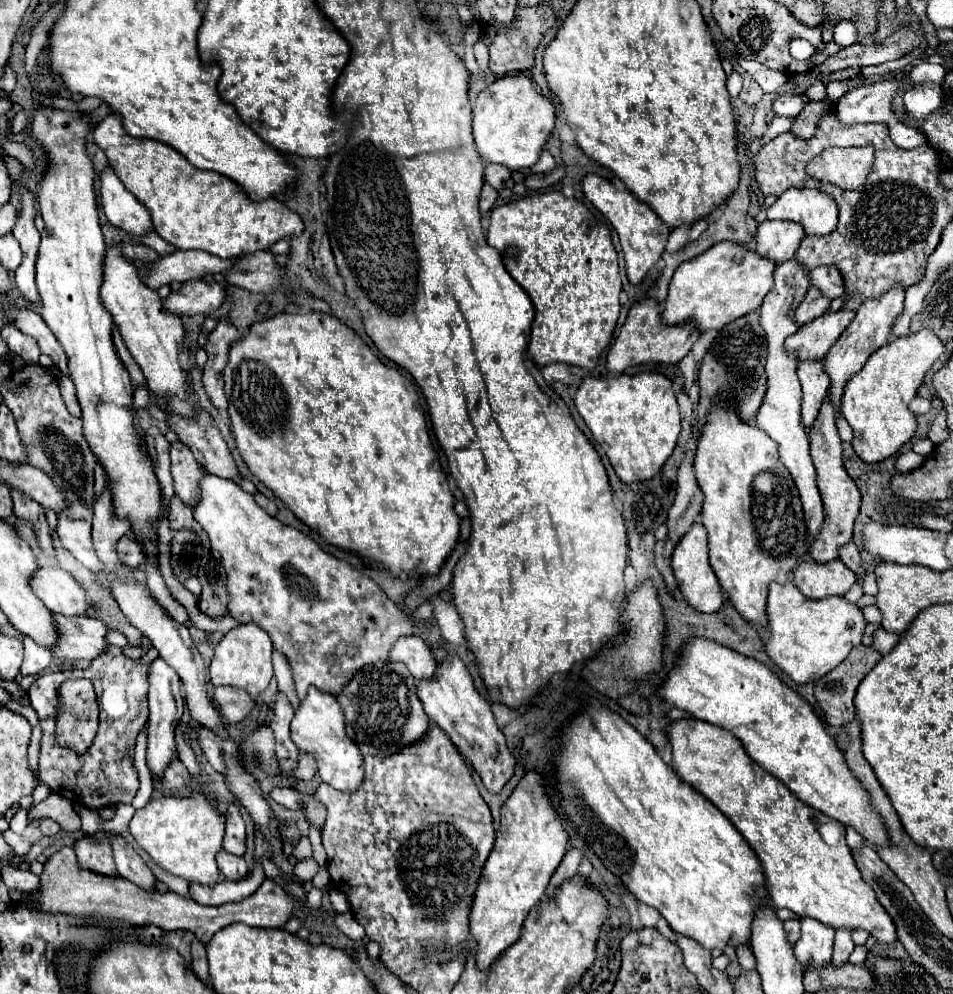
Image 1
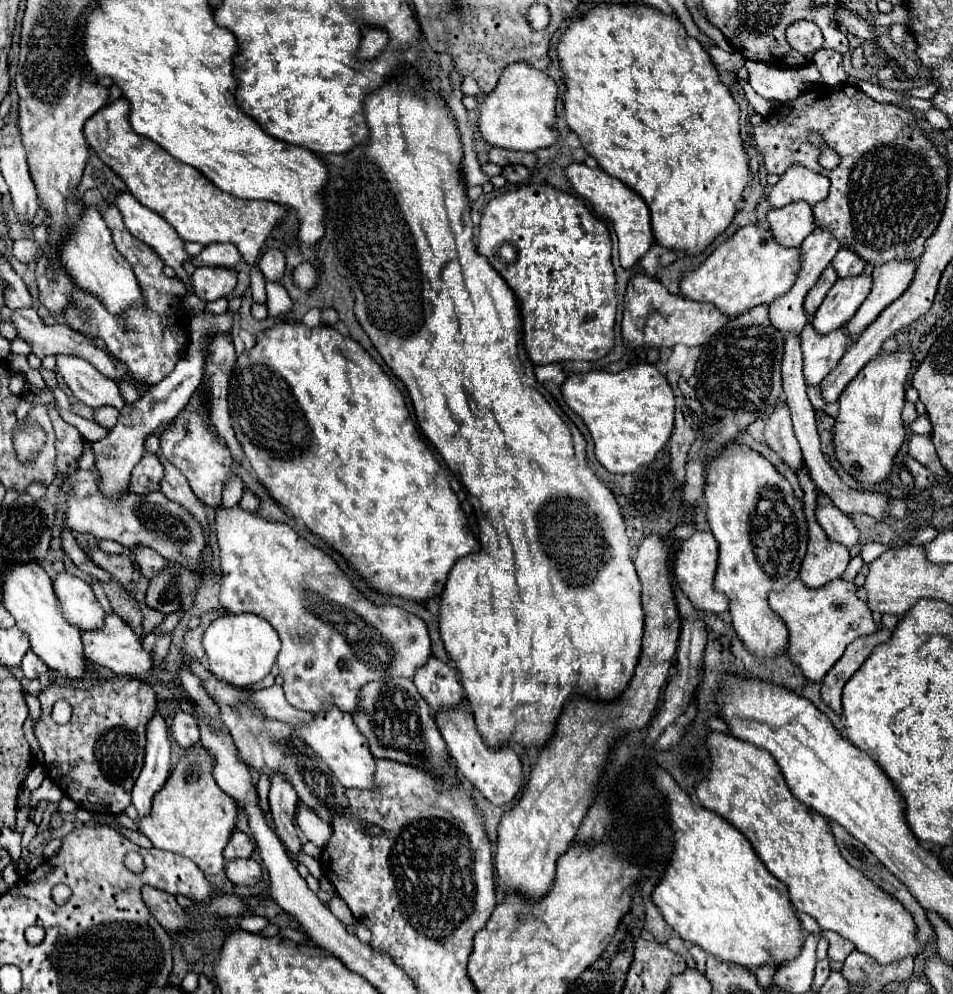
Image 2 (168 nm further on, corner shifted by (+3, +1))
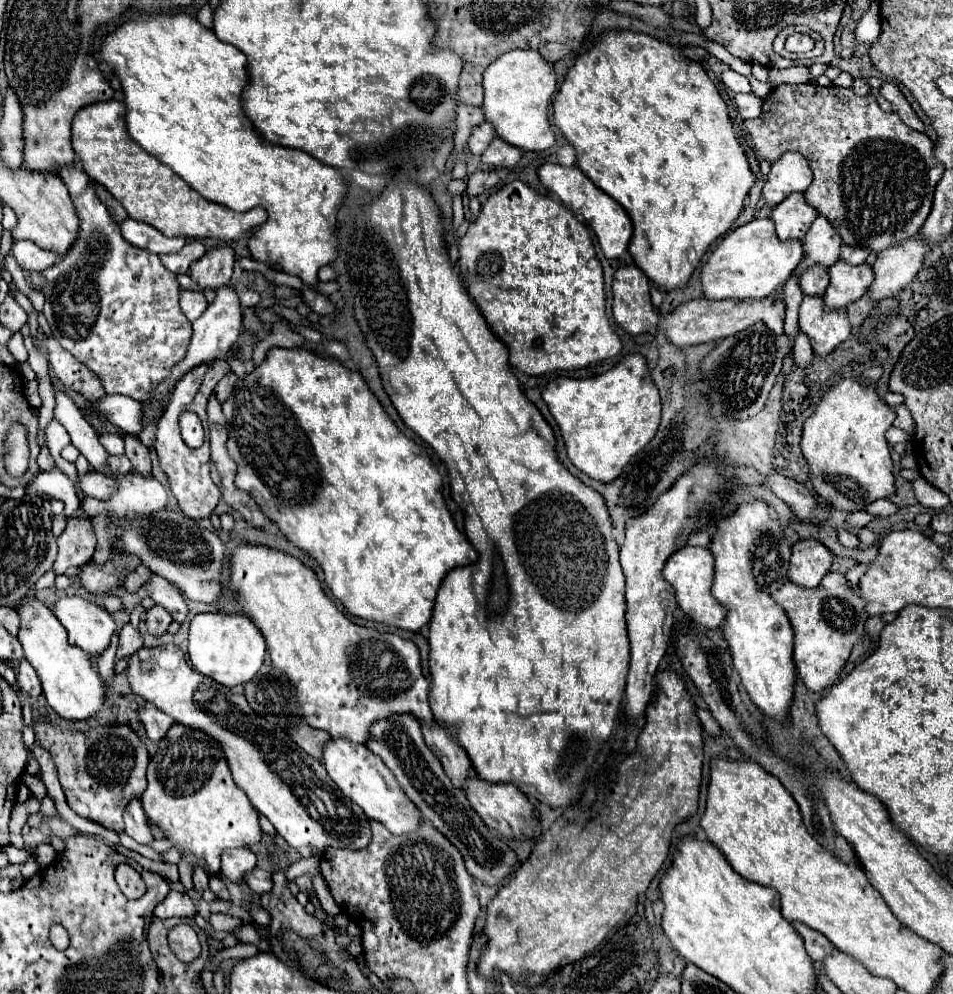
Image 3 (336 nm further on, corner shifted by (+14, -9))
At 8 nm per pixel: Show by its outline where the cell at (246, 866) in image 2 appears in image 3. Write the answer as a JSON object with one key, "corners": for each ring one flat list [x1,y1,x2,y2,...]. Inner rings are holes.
{"corners":[[254,869,254,871,246,873,244,881,246,881,246,885,250,887,250,891,254,891,254,893,258,893,258,895,270,893,270,889,272,889,272,871]]}

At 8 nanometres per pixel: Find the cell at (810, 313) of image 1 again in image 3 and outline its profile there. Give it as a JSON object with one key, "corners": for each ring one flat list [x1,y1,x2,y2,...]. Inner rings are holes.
{"corners":[[808,269,798,279,798,285,800,285,802,293,808,297,824,295,824,291,828,287,828,271,826,269]]}

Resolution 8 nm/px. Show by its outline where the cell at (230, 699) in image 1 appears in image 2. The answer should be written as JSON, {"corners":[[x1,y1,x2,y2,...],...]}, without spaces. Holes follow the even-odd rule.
{"corners":[[273,685,269,689,261,689,261,691,251,691,255,697,255,703,259,705,259,709,265,713,265,717,275,719,275,721,283,721,289,725,301,725,307,723,309,719,313,719,313,713,307,711,299,711,295,709,283,695,283,689,279,685]]}

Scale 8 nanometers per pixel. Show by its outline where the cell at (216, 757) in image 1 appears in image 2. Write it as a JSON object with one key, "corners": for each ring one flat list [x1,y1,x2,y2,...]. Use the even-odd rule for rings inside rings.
{"corners":[[177,711,171,719,169,731,173,735,173,739,181,745,181,747,191,747,199,741,199,727,195,723,195,717,183,711]]}

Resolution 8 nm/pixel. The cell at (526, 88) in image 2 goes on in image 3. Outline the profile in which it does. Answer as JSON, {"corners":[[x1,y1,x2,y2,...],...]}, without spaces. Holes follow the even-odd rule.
{"corners":[[510,51,498,57,490,67,484,71,484,119,494,127,496,135,506,141,512,147,518,147,522,151,546,151,554,145,554,133,550,131,548,123,548,103,552,93,556,91,556,73,550,63,542,61,540,53,534,51]]}

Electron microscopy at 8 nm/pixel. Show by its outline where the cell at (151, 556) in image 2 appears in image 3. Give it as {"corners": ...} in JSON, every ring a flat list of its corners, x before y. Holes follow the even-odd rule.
{"corners":[[152,573,146,583,144,583,144,589,148,593,148,597,156,603,156,605,162,605,174,621,182,623,188,615,188,607,184,607,184,597,180,595,180,591,168,583,164,577]]}

